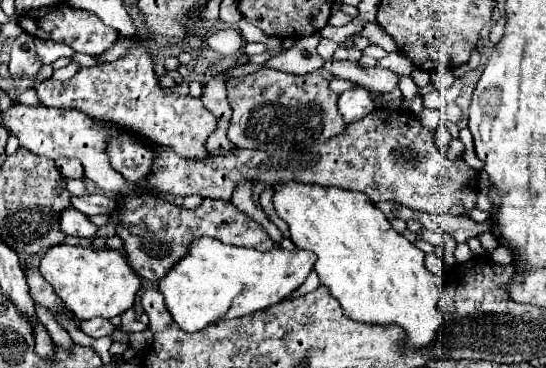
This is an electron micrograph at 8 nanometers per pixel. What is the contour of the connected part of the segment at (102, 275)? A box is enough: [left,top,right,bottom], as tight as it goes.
[39,245,141,321]

